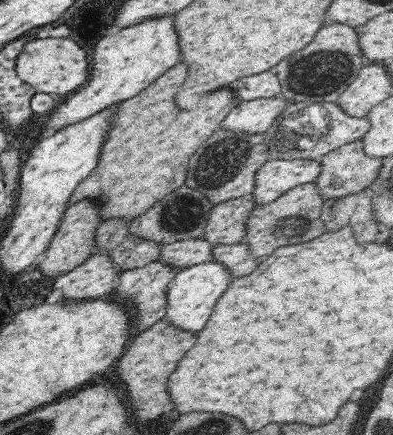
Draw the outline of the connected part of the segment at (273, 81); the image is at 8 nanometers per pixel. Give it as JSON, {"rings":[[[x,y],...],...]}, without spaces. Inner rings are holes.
{"rings":[[[275,68],[238,78],[230,82],[230,85],[245,101],[277,96],[281,94],[282,88],[281,77]]]}

